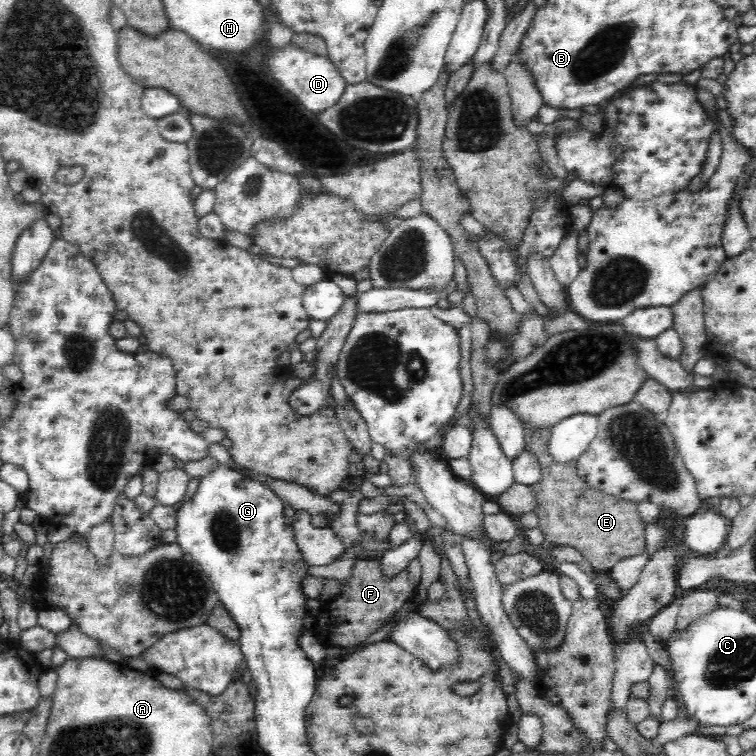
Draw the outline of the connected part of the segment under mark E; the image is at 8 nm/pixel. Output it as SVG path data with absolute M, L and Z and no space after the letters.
M525 428L525 448L536 455L542 468L540 485L531 487L537 501L534 509L539 518L537 528L545 536L542 547L571 546L599 572L611 570L623 558L645 552L644 521L636 503L604 495L592 488L577 475L576 461L556 464L547 451L550 435L550 428Z

